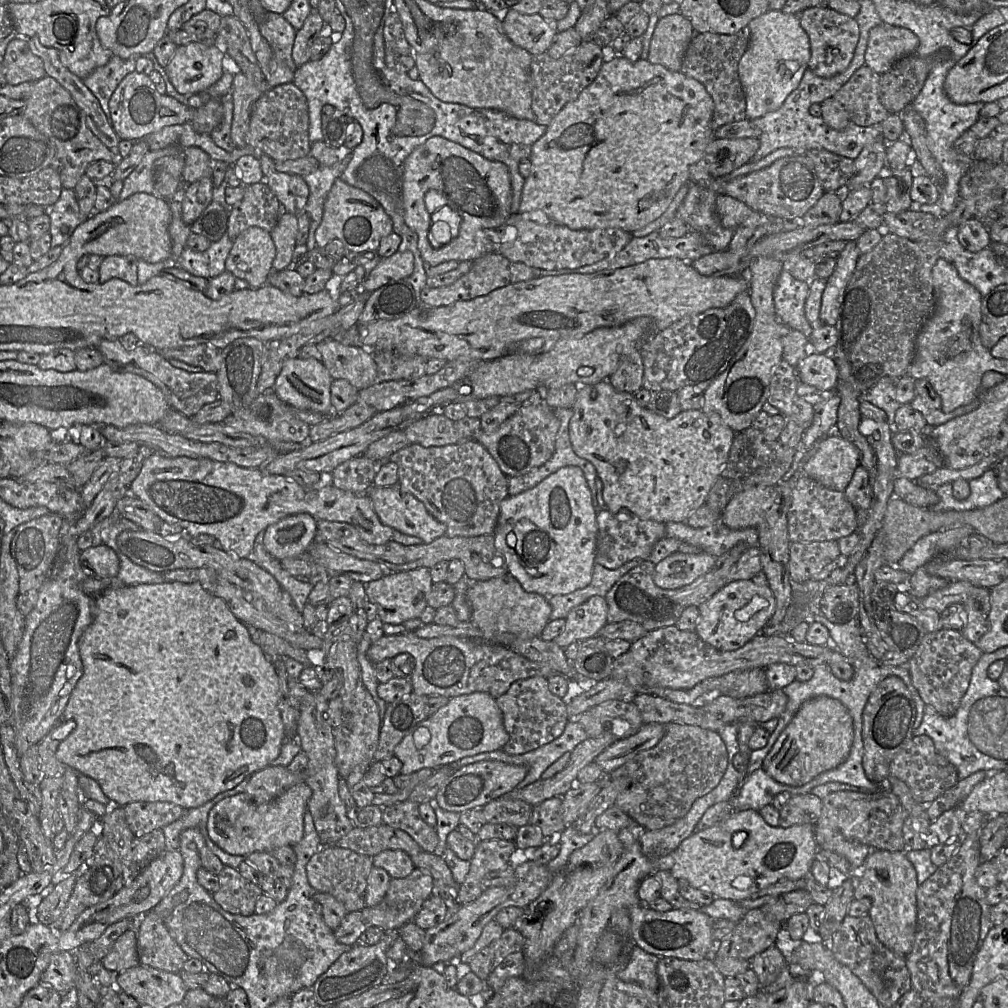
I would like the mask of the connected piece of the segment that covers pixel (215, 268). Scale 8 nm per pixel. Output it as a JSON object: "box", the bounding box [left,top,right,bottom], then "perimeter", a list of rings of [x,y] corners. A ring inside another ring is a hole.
{"box":[177,232,233,279],"perimeter":[[[227,232],[210,247],[202,252],[185,247],[177,260],[177,266],[194,276],[210,279],[224,272],[227,256],[232,248],[233,240]]]}

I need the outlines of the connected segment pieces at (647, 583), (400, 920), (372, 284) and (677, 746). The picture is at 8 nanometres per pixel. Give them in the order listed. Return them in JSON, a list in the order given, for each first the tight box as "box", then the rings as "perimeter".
[{"box":[605,544,748,632],"perimeter":[[[738,544],[730,551],[716,558],[713,568],[698,580],[677,589],[662,589],[654,582],[655,564],[643,560],[639,565],[623,575],[605,596],[608,613],[607,622],[633,621],[643,626],[648,632],[675,625],[682,611],[688,606],[699,606],[712,595],[726,586],[726,577],[731,567],[748,549],[745,544]]]},{"box":[333,867,433,946],"perimeter":[[[416,867],[404,878],[391,878],[383,900],[374,907],[365,906],[359,911],[348,912],[339,927],[333,931],[335,938],[341,944],[353,946],[360,935],[370,927],[380,927],[384,931],[399,930],[414,920],[424,901],[432,895],[433,887],[433,878],[430,873]]]},{"box":[354,251,414,294],"perimeter":[[[397,251],[381,259],[369,271],[364,266],[358,266],[354,271],[359,277],[361,290],[370,294],[391,281],[409,277],[414,271],[414,255],[410,251]]]},{"box":[605,723,727,830],"perimeter":[[[668,723],[664,736],[656,746],[641,751],[625,764],[606,773],[605,780],[629,778],[630,785],[618,794],[615,806],[646,830],[659,830],[685,816],[698,798],[718,785],[727,768],[727,759],[725,744],[717,732],[694,725]]]}]

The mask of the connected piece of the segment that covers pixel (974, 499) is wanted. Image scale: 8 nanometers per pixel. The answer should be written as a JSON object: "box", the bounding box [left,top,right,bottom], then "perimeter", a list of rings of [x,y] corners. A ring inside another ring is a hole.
{"box":[957,469,1006,511],"perimeter":[[[990,469],[980,477],[970,480],[969,484],[971,493],[968,498],[959,502],[957,511],[984,508],[1006,496],[999,487],[997,474],[994,469]]]}

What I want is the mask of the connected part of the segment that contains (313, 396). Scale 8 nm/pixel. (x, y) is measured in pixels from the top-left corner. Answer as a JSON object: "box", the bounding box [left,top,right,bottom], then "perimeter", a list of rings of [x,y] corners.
{"box":[273,356,334,416],"perimeter":[[[296,356],[284,361],[273,388],[279,399],[292,408],[333,416],[334,410],[331,404],[330,393],[333,380],[321,361],[318,361],[314,357],[304,359]]]}

